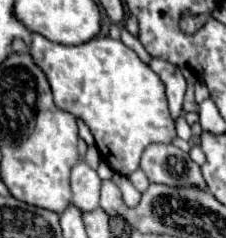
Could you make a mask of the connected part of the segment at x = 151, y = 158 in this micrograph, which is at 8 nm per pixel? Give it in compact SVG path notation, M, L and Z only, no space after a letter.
M151 144L145 148L143 158L141 158L141 170L147 174L149 182L155 184L165 184L165 186L197 186L201 190L209 190L205 186L201 168L189 158L187 152L179 150L173 144Z

